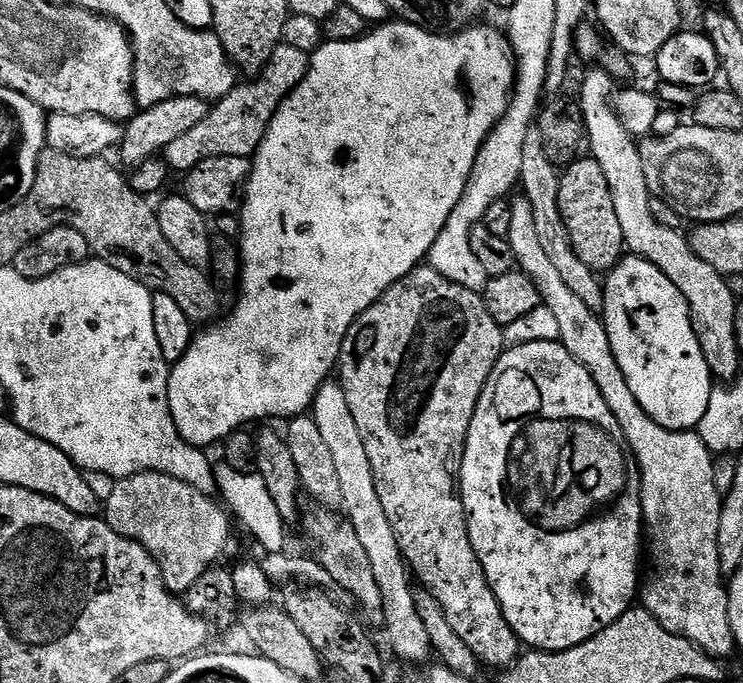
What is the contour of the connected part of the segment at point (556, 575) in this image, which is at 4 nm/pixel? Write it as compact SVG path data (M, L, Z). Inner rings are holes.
M530 342L517 348L508 348L500 357L494 383L486 398L481 399L468 431L468 444L464 448L464 463L460 465L458 487L464 498L464 510L468 513L468 533L472 545L502 606L506 622L510 622L516 631L521 645L541 652L565 652L591 640L633 607L632 599L635 596L637 599L642 584L640 536L642 540L644 511L640 501L640 467L636 464L636 456L632 453L622 426L618 426L618 418L614 418L610 406L606 406L606 398L602 398L594 378L565 350L563 344Z

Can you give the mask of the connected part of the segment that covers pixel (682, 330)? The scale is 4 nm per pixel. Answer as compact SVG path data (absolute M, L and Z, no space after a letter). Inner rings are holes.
M631 254L607 273L603 285L602 319L608 328L614 358L618 358L634 398L666 430L699 429L710 406L714 377L702 354L686 298L658 266Z

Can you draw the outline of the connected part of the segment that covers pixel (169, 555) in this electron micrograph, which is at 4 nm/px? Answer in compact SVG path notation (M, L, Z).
M142 472L139 476L127 477L106 501L108 525L119 536L138 542L160 563L164 581L174 594L191 592L200 579L219 561L216 559L223 554L224 547L227 546L228 539L232 536L233 521L225 505L220 502L215 504L204 492L207 491L201 490L195 484L187 484L161 472Z

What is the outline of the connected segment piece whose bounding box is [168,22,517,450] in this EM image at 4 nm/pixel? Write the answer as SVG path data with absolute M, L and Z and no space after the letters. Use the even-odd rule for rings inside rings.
M384 22L379 26L373 27L371 31L354 42L334 42L328 40L321 43L320 49L317 52L311 53L308 73L306 78L300 83L292 95L284 101L284 104L276 112L274 118L266 134L264 140L260 144L260 149L256 151L254 163L252 165L252 177L248 180L248 190L244 198L244 206L242 209L242 289L244 293L240 296L240 301L236 304L236 309L232 312L232 317L225 324L217 323L215 326L209 327L207 330L195 337L192 345L188 348L188 353L179 360L171 369L168 378L168 401L170 402L171 414L174 418L174 424L178 430L178 434L185 440L187 444L193 444L195 448L201 450L211 449L211 444L227 441L228 437L241 431L251 420L264 420L260 422L268 422L271 416L284 416L283 418L291 418L294 416L303 416L316 403L316 393L324 387L328 376L333 375L334 369L337 367L340 353L348 339L349 330L359 321L360 316L367 310L370 305L376 303L381 296L390 288L397 287L401 280L405 280L412 271L421 267L428 259L428 251L434 246L434 242L442 230L446 226L446 222L450 218L450 214L454 214L454 208L458 206L458 202L464 196L464 191L468 185L474 164L480 153L480 148L488 141L488 136L496 128L496 125L503 120L504 115L508 110L508 105L511 101L513 91L516 87L516 57L512 50L512 45L508 43L507 35L503 31L500 32L496 28L480 28L481 26L469 26L463 32L455 34L437 34L435 31L421 28L419 24L409 24L407 22L396 22L400 24L392 24L393 22Z

